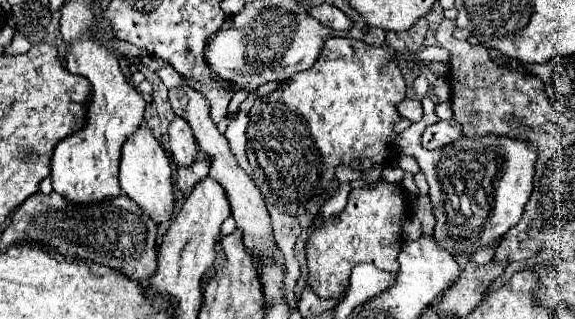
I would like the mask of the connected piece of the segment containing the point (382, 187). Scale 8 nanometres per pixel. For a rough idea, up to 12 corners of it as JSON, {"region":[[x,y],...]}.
{"region":[[352,189],[306,243],[308,283],[338,299],[360,263],[398,269],[406,191]]}

